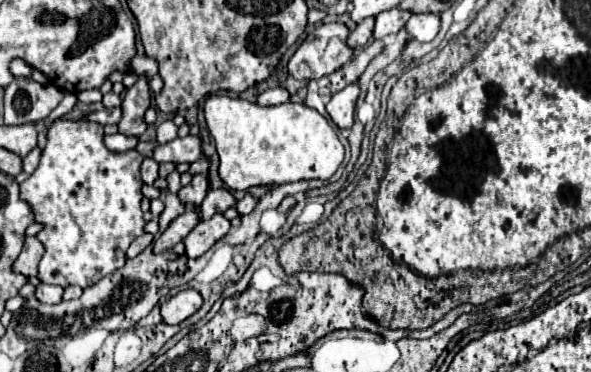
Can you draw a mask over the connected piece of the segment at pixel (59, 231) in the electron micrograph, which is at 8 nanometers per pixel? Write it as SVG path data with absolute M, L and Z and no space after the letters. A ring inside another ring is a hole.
M56 119L48 131L48 143L37 169L20 185L20 199L32 207L34 221L42 225L42 231L36 235L46 249L38 265L38 279L42 283L54 283L60 287L80 285L86 289L98 283L98 279L120 269L126 263L126 249L138 235L144 233L144 219L140 211L140 163L144 157L138 151L114 155L114 151L104 145L102 137L104 129L100 123Z

